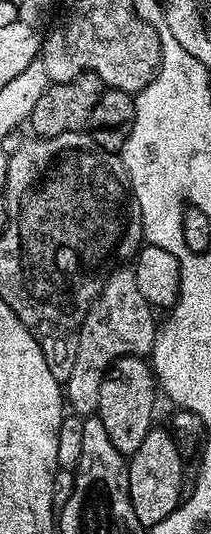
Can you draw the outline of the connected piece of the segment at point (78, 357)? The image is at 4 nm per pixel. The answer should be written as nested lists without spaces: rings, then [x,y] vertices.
[[[129,267],[114,269],[83,319],[79,347],[75,351],[75,368],[71,370],[71,379],[63,382],[68,408],[74,414],[96,414],[99,387],[105,372],[115,361],[121,357],[148,358],[152,354],[159,328],[158,318],[153,318],[153,314],[155,309],[139,291],[134,270]]]

